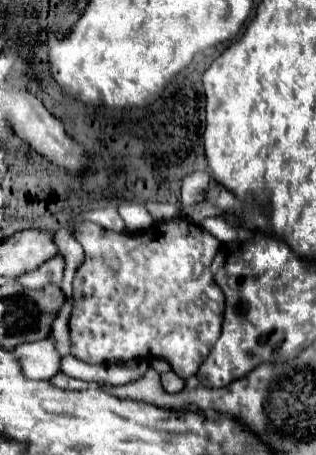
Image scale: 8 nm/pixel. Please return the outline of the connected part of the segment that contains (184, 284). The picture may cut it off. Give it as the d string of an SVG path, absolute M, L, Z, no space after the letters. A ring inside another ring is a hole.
M73 220L73 236L85 250L85 262L73 280L73 312L69 318L73 340L71 356L87 364L165 358L179 378L187 380L193 376L221 334L225 298L209 274L209 266L221 242L197 224L195 236L191 232L177 234L175 228L167 230L165 226L135 236L109 232L89 220Z

